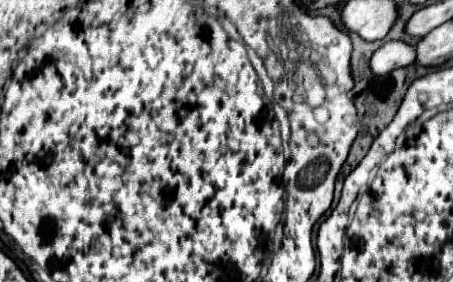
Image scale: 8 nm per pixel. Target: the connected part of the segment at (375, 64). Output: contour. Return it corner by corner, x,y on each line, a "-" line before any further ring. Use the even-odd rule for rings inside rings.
387,42
383,44
369,60
369,68
373,70
373,74
377,76
385,76
391,70
397,70
401,66
409,66
413,64
415,52
411,44
405,42

